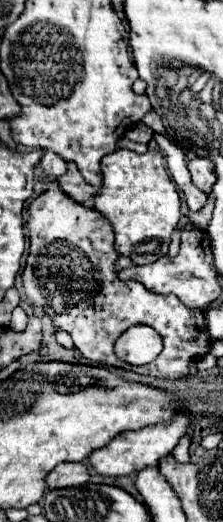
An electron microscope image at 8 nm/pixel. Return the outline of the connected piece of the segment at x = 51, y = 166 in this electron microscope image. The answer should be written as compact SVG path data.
M44 152L42 160L40 160L40 170L48 178L56 180L58 176L62 176L62 172L66 172L66 162L60 156L56 156L54 152Z

